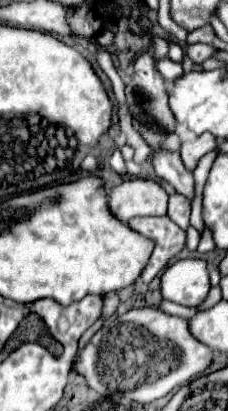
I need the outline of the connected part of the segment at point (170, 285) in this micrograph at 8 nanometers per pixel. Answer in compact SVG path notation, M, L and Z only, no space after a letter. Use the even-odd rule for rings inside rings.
M179 260L171 264L161 276L163 300L181 306L199 306L209 292L209 272L205 260Z

